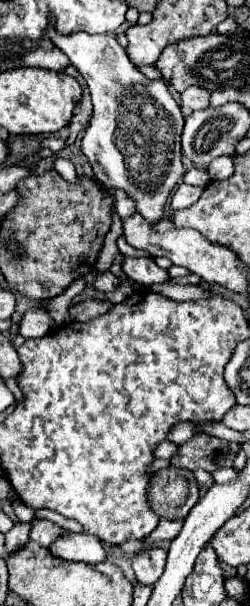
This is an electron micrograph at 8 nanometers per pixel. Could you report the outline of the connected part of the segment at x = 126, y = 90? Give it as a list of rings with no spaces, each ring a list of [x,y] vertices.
[[[51,19],[47,35],[69,57],[71,65],[77,67],[85,83],[89,83],[93,117],[85,129],[81,149],[87,155],[95,177],[105,187],[127,191],[137,201],[137,213],[147,217],[147,221],[159,221],[165,215],[163,207],[169,193],[185,173],[181,165],[181,107],[175,103],[163,81],[151,81],[131,65],[113,33],[91,35],[79,31],[61,35]]]

